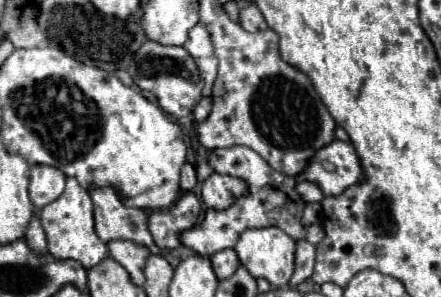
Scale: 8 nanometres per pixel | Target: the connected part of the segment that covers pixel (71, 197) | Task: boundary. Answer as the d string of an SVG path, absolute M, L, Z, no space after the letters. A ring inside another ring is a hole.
M67 178L67 186L65 186L63 194L39 212L39 220L41 220L41 226L45 230L47 244L49 244L47 250L49 250L51 256L63 258L63 260L65 258L77 260L87 270L97 266L103 258L109 256L107 244L103 244L99 240L99 236L95 234L95 228L93 228L93 202L91 202L91 196L85 188L79 186L79 182L75 178Z

